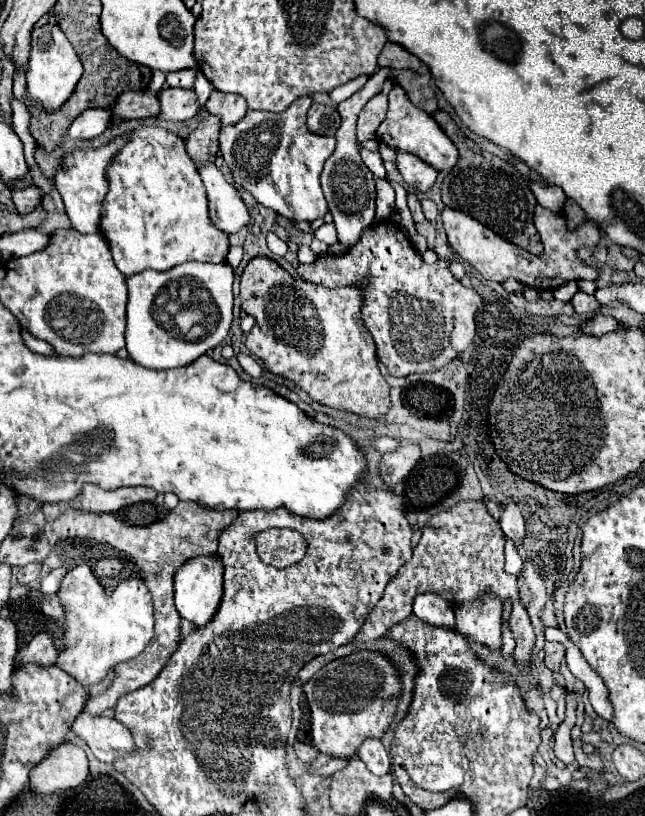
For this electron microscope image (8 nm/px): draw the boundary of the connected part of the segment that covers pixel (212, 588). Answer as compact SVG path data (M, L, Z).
M196 556L192 560L188 560L188 564L184 564L174 578L174 590L176 590L176 610L180 612L180 616L188 622L192 622L194 626L206 626L222 600L222 572L224 566L220 562L218 556Z

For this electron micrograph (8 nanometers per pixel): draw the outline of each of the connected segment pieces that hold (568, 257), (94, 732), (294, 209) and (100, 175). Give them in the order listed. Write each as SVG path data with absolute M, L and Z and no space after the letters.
M536 206L534 210L534 220L536 220L536 230L542 238L544 252L540 256L532 256L530 252L522 250L520 246L504 240L498 236L494 230L486 228L478 220L470 218L468 214L452 208L442 210L442 222L444 230L448 234L448 242L452 250L464 258L472 268L476 268L486 280L492 282L504 282L508 278L514 278L530 288L536 290L554 290L570 280L596 280L598 278L598 268L584 264L578 258L578 248L582 246L596 246L600 242L600 226L594 220L584 220L576 230L566 228L566 218L562 212L550 212L542 206Z
M82 712L74 718L70 730L88 744L100 762L112 762L130 754L134 748L132 734L128 734L128 728L114 718L90 716L88 712Z
M300 96L282 114L248 110L238 124L226 126L220 132L220 152L232 172L234 184L248 190L256 202L290 222L314 222L328 212L320 188L320 172L326 158L334 152L336 140L308 132L306 112L310 104L310 96Z
M122 134L122 136L114 138L110 144L102 146L98 150L94 150L94 148L86 148L86 150L76 148L56 168L54 184L56 184L56 190L62 196L66 214L68 214L70 224L72 224L72 228L76 232L84 232L84 234L100 232L100 226L98 226L98 222L100 222L100 204L102 204L102 200L104 200L106 192L108 192L108 182L106 182L104 170L106 170L112 156L120 150L120 146L124 142L128 142L128 134Z

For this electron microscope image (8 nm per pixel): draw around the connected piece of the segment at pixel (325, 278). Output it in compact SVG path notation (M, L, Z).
M380 222L376 226L364 228L360 240L344 256L338 258L332 258L328 254L318 256L314 264L300 264L298 272L306 282L320 284L326 288L366 282L366 276L372 276L372 280L366 282L364 288L362 316L364 316L364 324L374 336L378 360L388 368L392 376L408 376L414 372L440 370L444 364L454 360L460 352L464 352L474 340L476 334L474 316L482 304L480 294L474 288L458 282L450 274L446 260L438 260L436 264L426 264L422 256L412 248L406 234L392 222Z

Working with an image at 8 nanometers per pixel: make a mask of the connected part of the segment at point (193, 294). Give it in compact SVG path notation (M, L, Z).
M188 262L168 272L146 270L126 278L128 286L128 326L126 348L130 358L146 368L172 370L192 364L196 358L216 348L232 324L232 280L230 264Z

